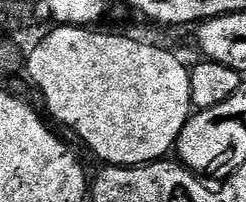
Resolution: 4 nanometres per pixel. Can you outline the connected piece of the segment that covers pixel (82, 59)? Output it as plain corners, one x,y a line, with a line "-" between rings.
58,26
50,29
50,34
27,54
27,74
35,85
41,89
41,94
45,97
45,106
66,126
69,130
74,130
99,157
102,163
110,166
143,166
166,157
165,154
174,149
177,145
177,138
183,132
183,128
189,122
191,111
194,109
191,100
191,80
189,79
190,67
184,66
175,55
169,50
160,50
157,46
148,46
145,42
136,42
133,38
124,38
121,34
100,34
100,29
86,28
84,26

